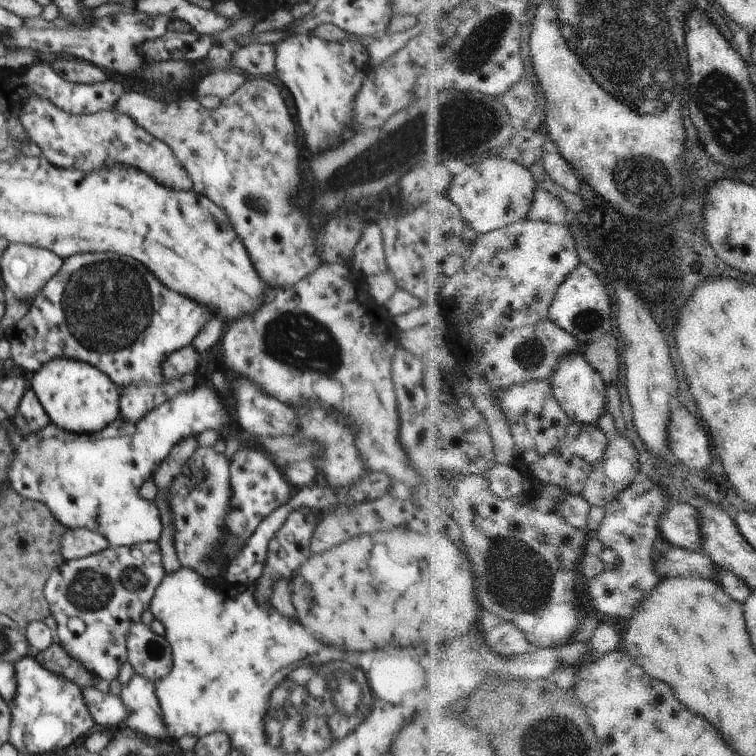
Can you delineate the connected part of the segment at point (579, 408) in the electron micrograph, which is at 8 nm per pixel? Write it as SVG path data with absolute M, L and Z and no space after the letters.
M584 348L561 362L552 381L561 406L564 406L566 412L569 412L574 423L598 425L597 422L600 422L600 418L609 412L607 409L609 407L609 384L606 384L602 373L589 363Z

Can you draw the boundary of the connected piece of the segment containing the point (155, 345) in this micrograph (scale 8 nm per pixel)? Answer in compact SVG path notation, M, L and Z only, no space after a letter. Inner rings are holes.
M101 252L101 253L85 253L80 256L70 256L64 260L62 268L46 283L46 286L35 296L32 304L29 306L28 312L24 315L24 318L18 320L14 324L13 328L9 330L6 337L11 344L11 358L15 364L24 368L28 375L35 373L38 369L41 369L43 365L46 365L50 360L56 358L60 359L74 359L79 360L101 370L114 384L117 384L118 388L123 389L130 385L146 386L154 385L160 386L165 382L165 376L161 364L166 360L166 357L185 346L192 344L193 338L201 331L201 328L210 320L210 312L198 304L192 304L192 300L188 300L186 296L180 296L172 290L168 290L166 286L162 286L154 274L144 268L142 264L138 264L138 260L134 258L126 258L126 256L119 255L115 252ZM78 264L84 264L78 272L74 270Z

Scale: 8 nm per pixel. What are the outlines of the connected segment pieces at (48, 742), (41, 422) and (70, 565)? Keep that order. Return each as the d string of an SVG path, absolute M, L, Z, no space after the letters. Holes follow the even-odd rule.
M22 657L15 663L17 689L14 700L9 704L12 720L9 730L9 742L22 754L48 754L74 744L78 738L90 734L95 722L86 706L83 689L66 677L47 671L34 657Z
M27 388L21 401L17 404L14 416L8 422L22 437L26 437L46 428L51 420L36 393L31 388Z
M142 543L133 549L110 546L102 552L62 563L49 574L43 588L57 622L56 641L97 679L116 680L120 666L129 660L127 636L131 626L142 623L141 616L150 610L150 601L165 575L158 543ZM68 618L80 618L86 626L84 632L71 633L66 625Z

